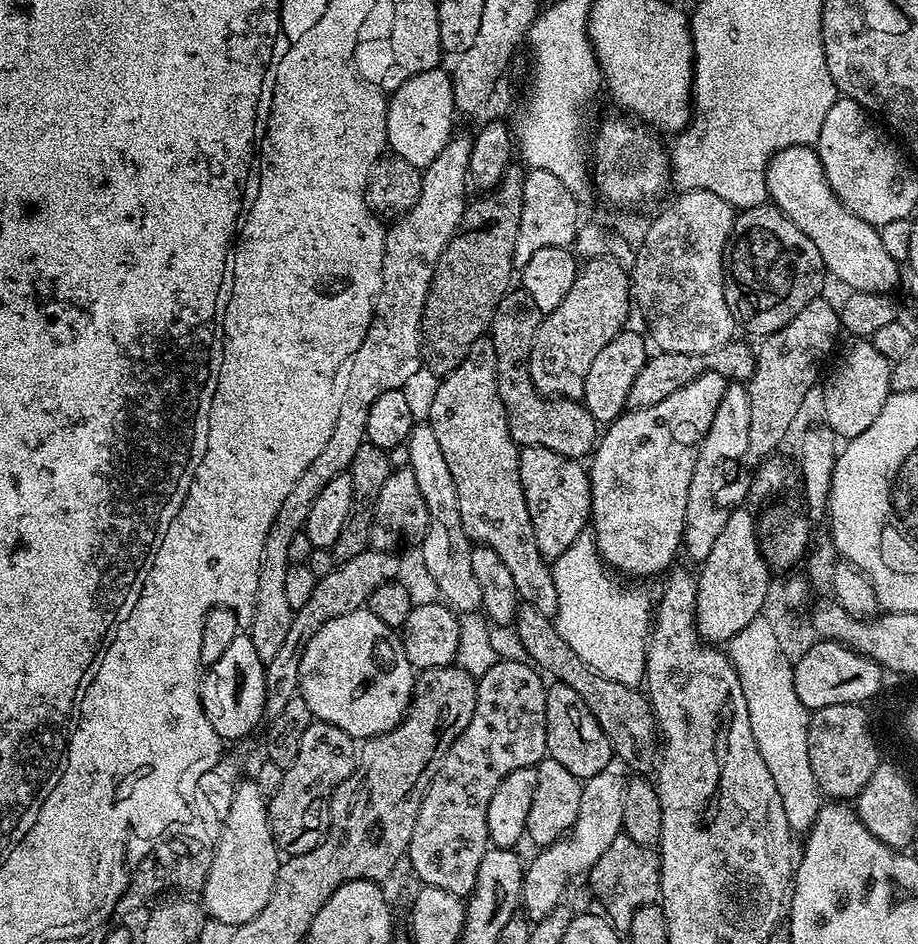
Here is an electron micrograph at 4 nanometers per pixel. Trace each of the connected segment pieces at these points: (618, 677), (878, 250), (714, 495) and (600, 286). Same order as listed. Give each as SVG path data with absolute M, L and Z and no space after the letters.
M585 530L571 544L569 550L554 560L551 565L555 590L558 595L558 610L554 623L562 640L582 658L596 673L614 682L621 682L631 688L643 685L645 674L645 654L648 637L651 635L652 601L642 590L622 584L600 559L595 537Z
M794 146L774 153L772 161L768 163L764 181L768 187L768 200L781 208L790 218L790 222L794 222L794 226L798 226L798 230L802 230L802 234L806 234L806 238L810 238L810 242L818 246L818 254L822 254L824 267L831 275L833 272L842 283L849 284L849 289L857 292L893 291L892 287L900 280L901 265L890 258L890 254L886 254L877 225L862 222L862 218L850 214L850 210L846 210L846 206L836 200L830 182L826 182L826 174L822 170L822 162L815 147Z
M729 383L728 389L722 394L722 402L718 402L718 410L714 410L714 422L710 422L710 430L700 443L698 458L694 462L694 475L690 477L690 490L686 494L686 518L684 519L684 538L682 541L683 555L688 555L696 566L703 564L706 554L710 554L718 534L722 534L726 521L734 510L741 507L749 499L749 477L744 477L746 441L750 434L750 398L748 389L743 383Z
M592 258L576 273L570 294L553 312L541 319L534 334L532 349L528 355L528 369L534 386L545 398L580 400L584 394L586 370L590 362L620 332L625 331L630 304L630 276L627 271L615 268L615 263Z

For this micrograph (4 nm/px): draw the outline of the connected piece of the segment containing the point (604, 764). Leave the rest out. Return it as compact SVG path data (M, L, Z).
M559 682L549 687L546 694L546 742L547 755L559 765L566 766L583 782L608 770L614 760L610 742L602 726L598 726L598 718L594 718L590 706L586 706L586 702L582 702L582 698L578 698L570 686Z

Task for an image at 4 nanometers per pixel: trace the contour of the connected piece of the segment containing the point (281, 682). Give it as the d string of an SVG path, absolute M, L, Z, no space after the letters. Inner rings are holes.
M375 550L354 554L354 558L339 561L326 577L317 579L314 594L310 594L310 599L301 608L293 611L290 630L286 633L286 638L282 642L282 647L278 649L278 654L274 654L274 658L267 660L264 665L266 674L265 717L270 718L274 714L280 713L286 707L286 702L290 702L290 698L297 696L300 686L298 666L306 642L310 642L310 638L314 638L314 634L318 634L320 627L326 622L330 622L330 618L350 614L354 610L365 607L370 594L374 594L374 590L378 590L378 586L397 579L401 575L398 557L400 556L396 552Z

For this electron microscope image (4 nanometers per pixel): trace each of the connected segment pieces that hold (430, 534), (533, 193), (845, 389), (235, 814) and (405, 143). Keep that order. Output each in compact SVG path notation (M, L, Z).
M427 422L413 423L407 442L409 450L408 466L414 474L418 490L422 493L424 504L427 508L428 527L425 530L420 541L420 549L422 548L422 562L425 570L428 572L431 580L440 590L441 596L453 609L459 613L475 613L481 609L481 591L479 589L478 580L473 576L473 567L470 563L472 557L472 542L469 540L462 526L461 511L458 505L458 494L454 485L454 478L451 477L450 466L443 457L442 446L438 446L438 438L434 438L434 430L431 424Z
M528 168L524 177L525 200L522 202L521 225L518 238L514 242L514 252L533 252L547 248L568 248L575 241L576 231L580 229L582 217L578 198L554 174L546 170Z
M860 338L850 343L852 344L839 354L829 374L827 371L822 384L825 403L824 422L828 428L834 430L837 437L844 440L862 434L862 431L881 414L886 398L892 393L889 386L891 361L882 357L882 354L874 349L871 341Z
M254 782L237 783L236 793L230 802L228 817L224 823L224 832L216 843L216 859L214 861L214 884L216 880L216 916L220 920L243 922L254 918L262 910L266 902L270 902L272 880L278 874L282 856L272 842L272 831L268 825L268 800L258 790Z
M443 67L431 68L422 74L414 74L406 82L398 85L388 97L386 114L387 147L395 155L401 156L410 166L425 169L442 154L446 142L454 135L452 116L457 115L454 102L452 78Z

